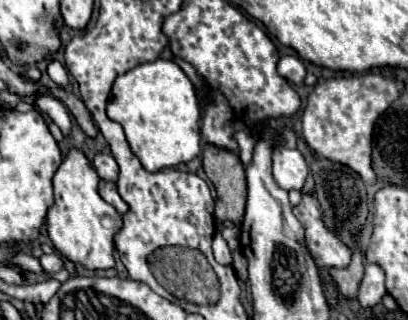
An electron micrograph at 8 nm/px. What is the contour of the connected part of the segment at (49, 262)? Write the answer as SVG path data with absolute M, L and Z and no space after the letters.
M43 254L39 258L39 262L41 262L43 270L49 272L49 274L55 274L55 272L59 272L63 268L63 260L61 260L59 254Z

